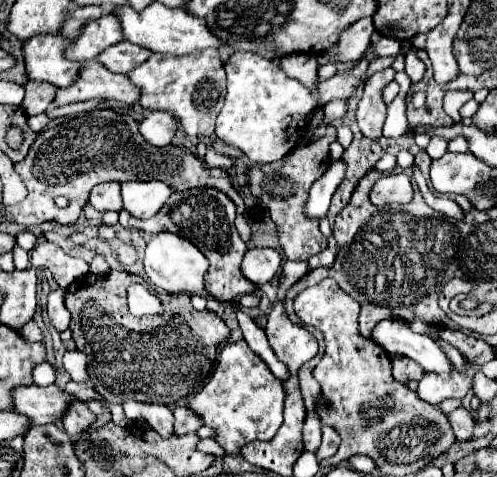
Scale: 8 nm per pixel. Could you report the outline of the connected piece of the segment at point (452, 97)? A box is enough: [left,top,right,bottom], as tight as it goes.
[443,91,472,122]

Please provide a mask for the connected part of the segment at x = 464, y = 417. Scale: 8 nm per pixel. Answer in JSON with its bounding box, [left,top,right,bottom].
[448,408,474,442]

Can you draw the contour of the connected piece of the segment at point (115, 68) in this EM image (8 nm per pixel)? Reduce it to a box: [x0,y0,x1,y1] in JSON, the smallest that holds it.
[96,40,152,74]

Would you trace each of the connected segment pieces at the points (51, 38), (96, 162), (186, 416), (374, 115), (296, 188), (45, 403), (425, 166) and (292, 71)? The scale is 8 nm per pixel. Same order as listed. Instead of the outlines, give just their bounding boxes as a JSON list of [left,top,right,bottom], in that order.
[[24,34,80,88],[2,110,250,242],[174,406,202,434],[356,68,396,140],[246,135,334,260],[12,384,72,424],[414,151,432,189],[280,54,318,92]]

